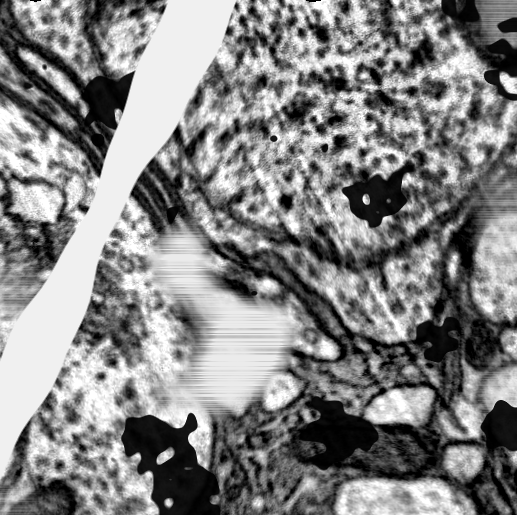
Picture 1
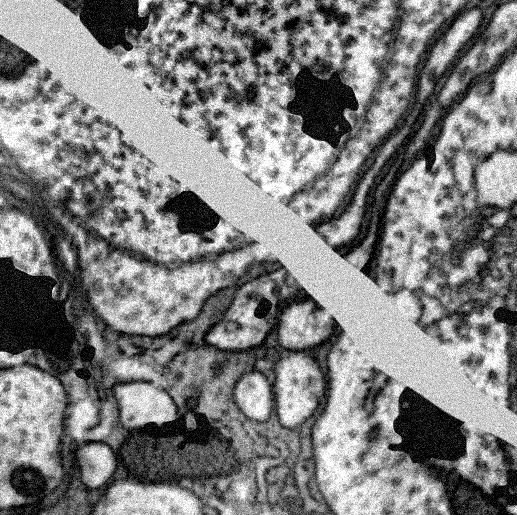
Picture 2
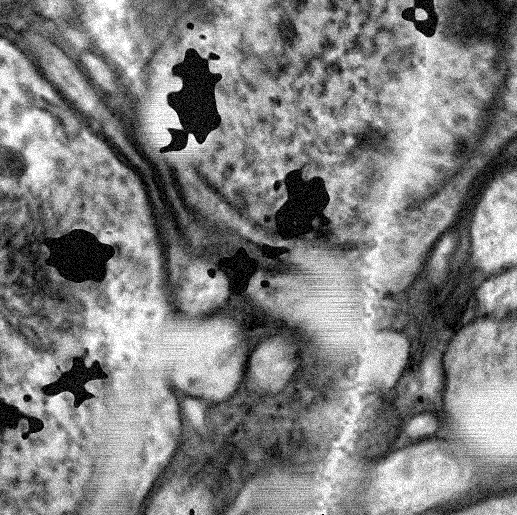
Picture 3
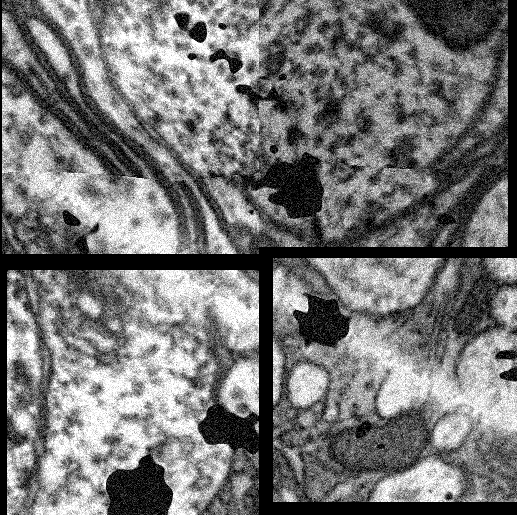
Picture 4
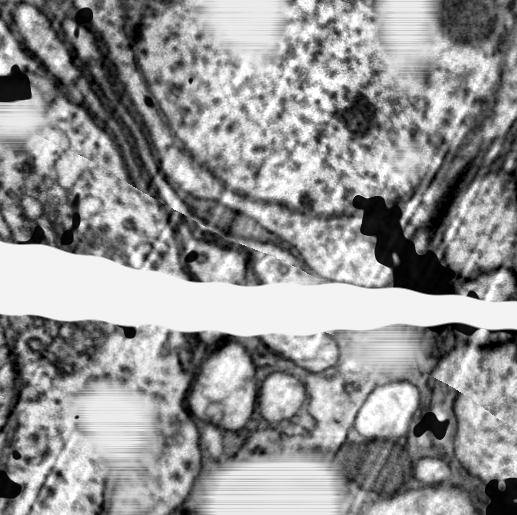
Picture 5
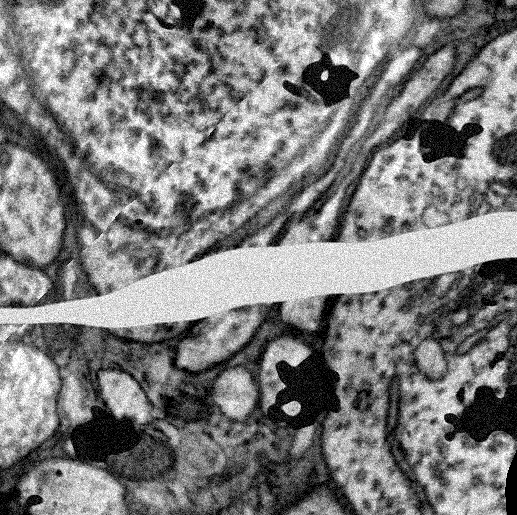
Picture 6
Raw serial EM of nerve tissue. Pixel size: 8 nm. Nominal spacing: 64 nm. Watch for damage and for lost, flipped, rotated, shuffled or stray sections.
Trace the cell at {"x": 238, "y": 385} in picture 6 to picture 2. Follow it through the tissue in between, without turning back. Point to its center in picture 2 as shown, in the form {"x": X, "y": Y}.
{"x": 253, "y": 397}

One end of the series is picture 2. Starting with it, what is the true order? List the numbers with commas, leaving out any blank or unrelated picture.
2, 1, 4, 5, 3, 6

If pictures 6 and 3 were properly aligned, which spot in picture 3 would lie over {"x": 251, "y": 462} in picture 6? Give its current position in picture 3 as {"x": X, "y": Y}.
{"x": 252, "y": 434}

